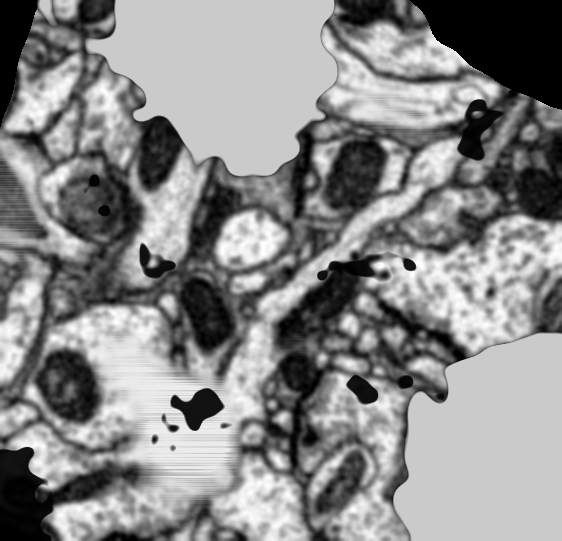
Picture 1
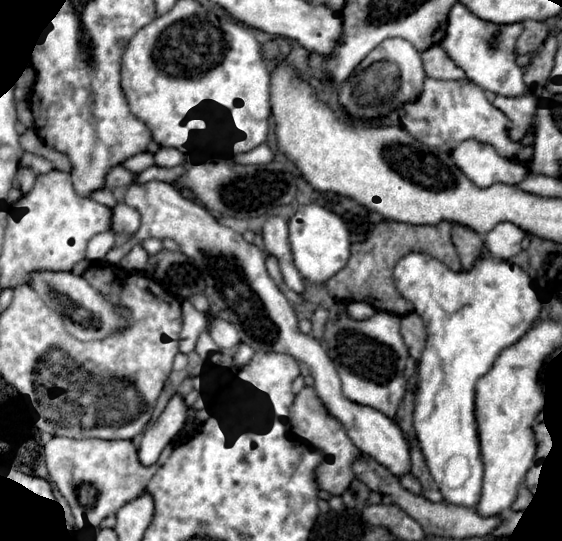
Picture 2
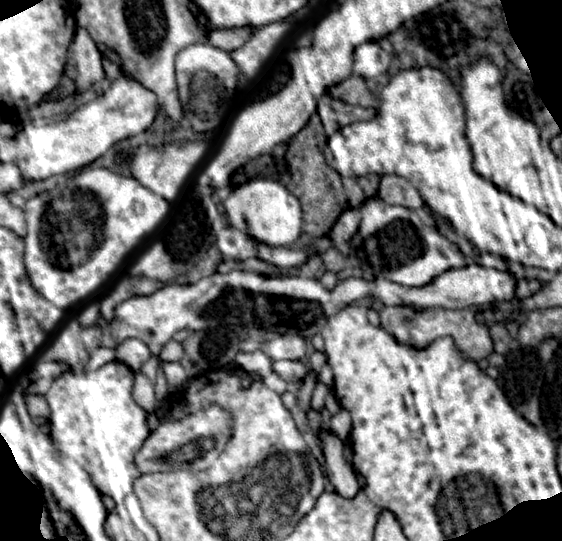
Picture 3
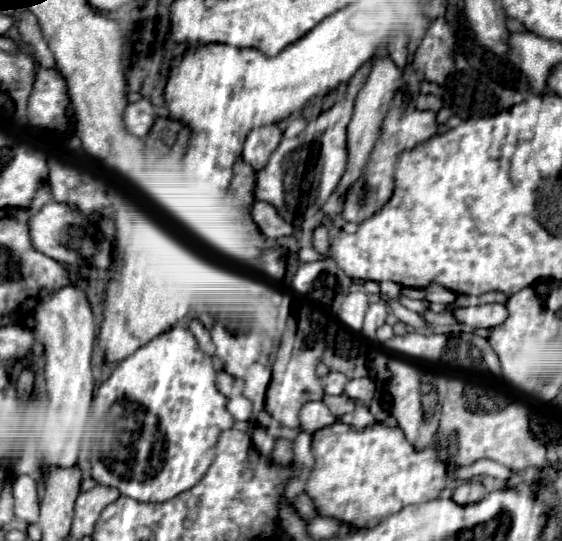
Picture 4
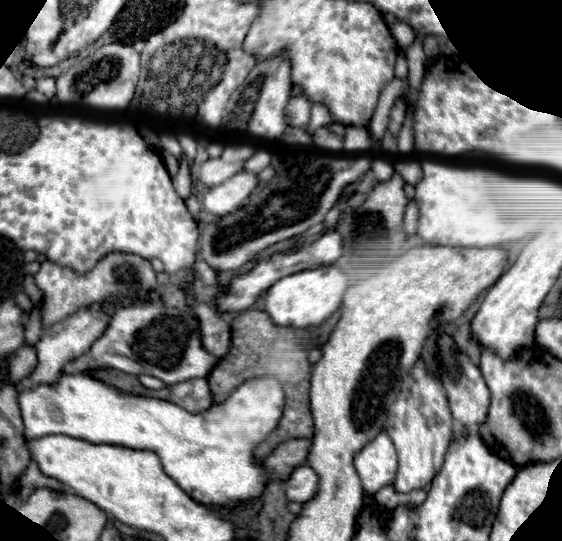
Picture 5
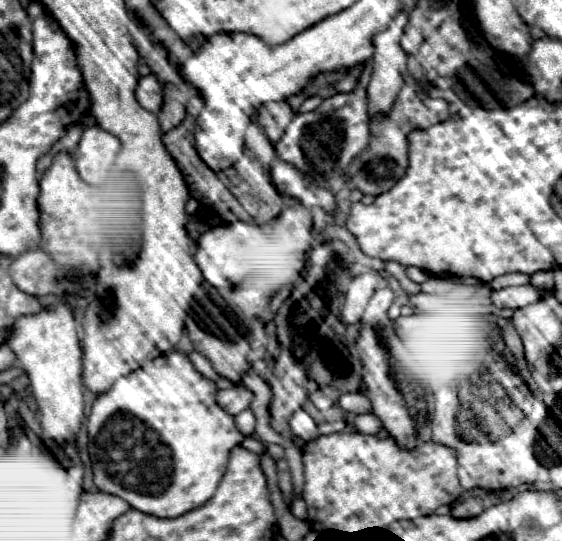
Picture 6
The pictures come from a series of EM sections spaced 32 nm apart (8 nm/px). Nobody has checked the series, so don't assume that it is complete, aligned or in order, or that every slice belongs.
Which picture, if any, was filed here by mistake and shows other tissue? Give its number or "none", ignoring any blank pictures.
none

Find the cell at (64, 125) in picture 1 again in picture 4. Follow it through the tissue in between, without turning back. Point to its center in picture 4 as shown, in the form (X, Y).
(42, 198)

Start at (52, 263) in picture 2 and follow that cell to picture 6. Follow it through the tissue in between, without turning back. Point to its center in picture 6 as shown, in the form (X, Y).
(355, 485)

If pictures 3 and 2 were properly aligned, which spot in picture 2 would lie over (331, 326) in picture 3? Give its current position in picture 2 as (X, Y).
(266, 354)

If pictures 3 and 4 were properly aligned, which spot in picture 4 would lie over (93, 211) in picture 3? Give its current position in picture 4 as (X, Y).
(127, 416)

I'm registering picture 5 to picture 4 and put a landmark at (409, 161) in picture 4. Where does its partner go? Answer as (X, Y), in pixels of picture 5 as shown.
(80, 257)

